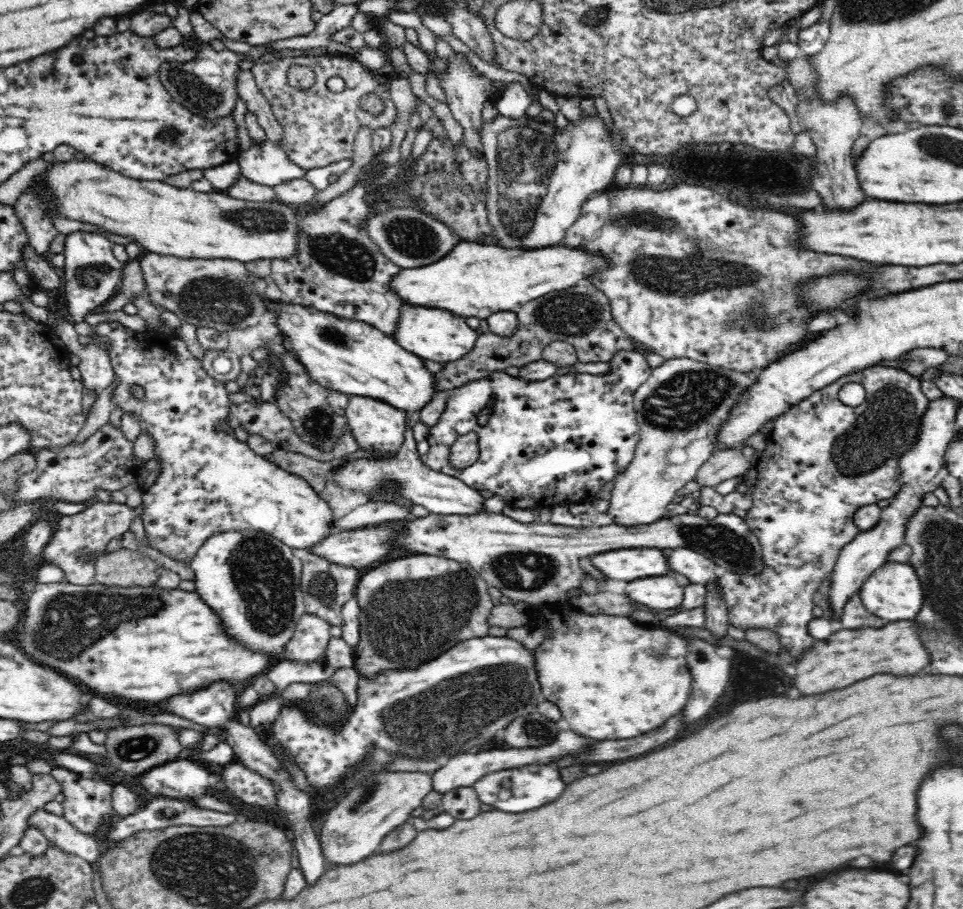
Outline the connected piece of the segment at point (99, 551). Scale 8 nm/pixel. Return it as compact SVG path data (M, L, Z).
M98 501L83 512L62 515L58 520L50 542L41 553L42 561L63 573L63 583L91 586L96 583L97 561L107 554L109 545L118 537L129 533L134 515L140 515L140 507L132 510L126 504Z

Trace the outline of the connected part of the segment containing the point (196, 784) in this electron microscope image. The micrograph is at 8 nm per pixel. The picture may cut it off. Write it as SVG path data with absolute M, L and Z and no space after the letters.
M182 758L176 760L176 762L168 762L164 766L158 766L158 768L152 768L148 770L146 774L142 774L141 781L145 788L147 788L147 794L158 794L158 792L168 794L167 797L174 800L182 799L182 796L196 796L196 794L202 794L210 782L208 782L208 772L200 766L200 764L194 764L194 762L186 762Z

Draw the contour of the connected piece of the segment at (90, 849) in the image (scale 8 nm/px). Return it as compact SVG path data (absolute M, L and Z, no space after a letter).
M36 808L27 818L29 828L39 830L51 846L57 846L66 854L75 854L78 858L95 864L100 856L100 840L97 836L88 836L78 832L64 817Z

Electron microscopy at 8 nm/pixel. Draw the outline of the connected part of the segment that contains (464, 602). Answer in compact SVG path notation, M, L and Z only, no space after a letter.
M412 555L408 557L392 559L386 561L378 568L369 568L367 571L363 571L360 580L357 585L357 592L355 598L358 600L360 607L360 644L354 649L354 667L357 671L360 671L366 675L366 677L373 677L375 672L382 669L398 669L398 668L416 668L438 656L443 652L450 650L454 645L459 642L470 640L470 638L485 637L487 635L490 626L487 625L487 616L494 608L492 598L488 595L489 587L486 585L485 580L469 565L450 561L446 558L428 556L428 555Z

